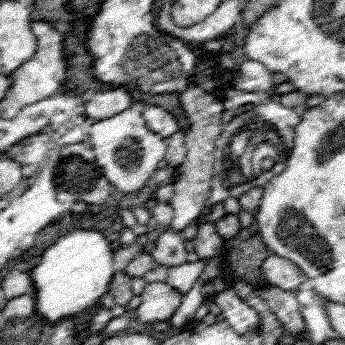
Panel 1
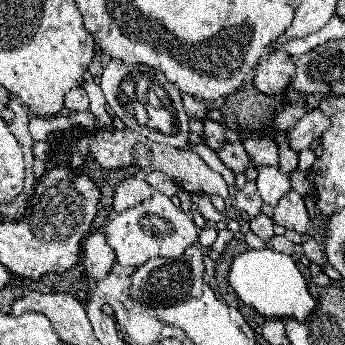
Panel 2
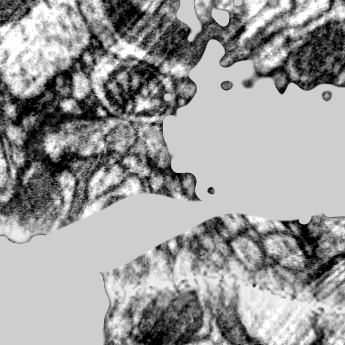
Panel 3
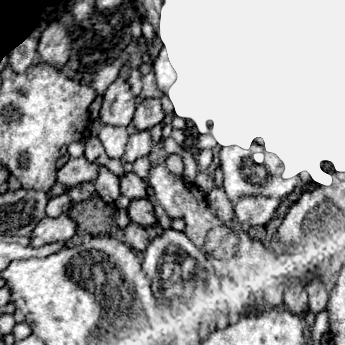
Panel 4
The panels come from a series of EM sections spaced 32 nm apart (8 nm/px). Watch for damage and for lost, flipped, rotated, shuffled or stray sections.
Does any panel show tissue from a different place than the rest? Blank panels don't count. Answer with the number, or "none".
none

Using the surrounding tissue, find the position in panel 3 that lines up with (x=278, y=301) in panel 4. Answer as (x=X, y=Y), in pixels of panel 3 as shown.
(x=44, y=104)

